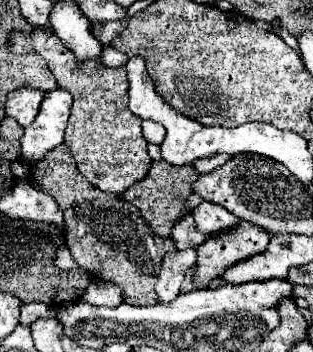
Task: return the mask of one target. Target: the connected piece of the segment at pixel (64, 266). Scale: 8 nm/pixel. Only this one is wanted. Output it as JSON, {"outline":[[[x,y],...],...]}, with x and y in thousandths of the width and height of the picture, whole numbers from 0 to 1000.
{"outline":[[[195,699],[188,710],[182,710],[182,756],[195,761],[195,767],[227,767],[227,761],[252,761],[246,750],[240,750],[240,739],[227,733],[227,722],[220,722],[220,710],[214,710],[214,699]]]}

